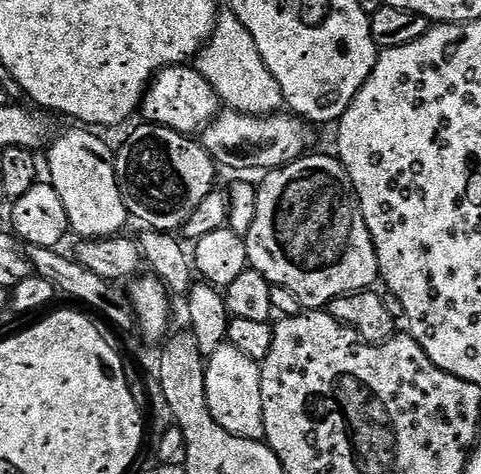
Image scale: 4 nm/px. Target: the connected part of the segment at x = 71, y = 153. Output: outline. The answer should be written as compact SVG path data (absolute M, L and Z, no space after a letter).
M89 129L69 131L48 144L49 175L55 193L59 193L59 201L63 201L63 209L67 209L69 226L72 234L81 239L107 239L122 234L125 222L130 222L129 210L125 207L125 199L117 184L117 170L113 164L115 155L100 139L100 134Z

